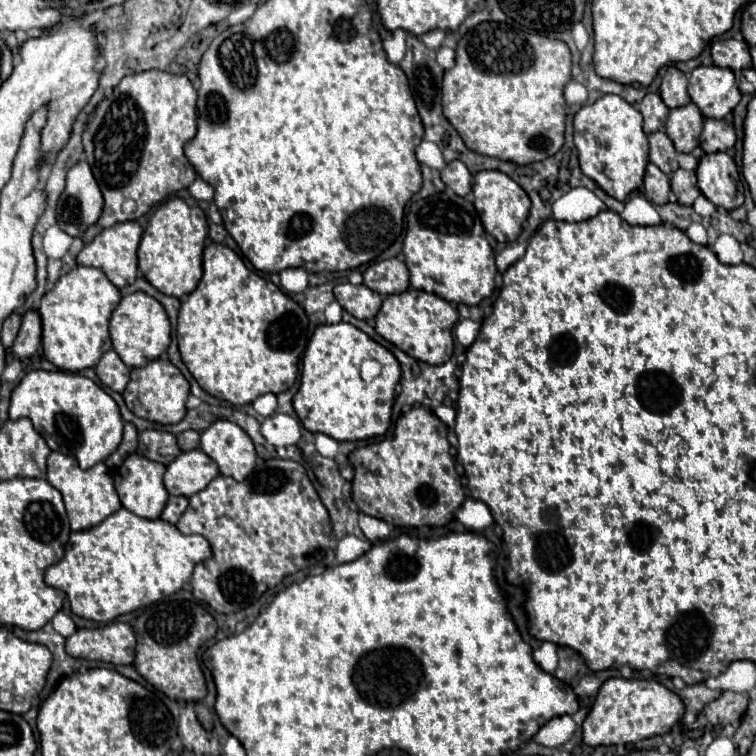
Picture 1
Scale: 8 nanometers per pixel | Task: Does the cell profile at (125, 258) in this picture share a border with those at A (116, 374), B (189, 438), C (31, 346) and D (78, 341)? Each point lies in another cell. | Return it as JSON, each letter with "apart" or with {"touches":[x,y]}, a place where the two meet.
{"A":"apart","B":"apart","C":"apart","D":{"touches":[102,272]}}

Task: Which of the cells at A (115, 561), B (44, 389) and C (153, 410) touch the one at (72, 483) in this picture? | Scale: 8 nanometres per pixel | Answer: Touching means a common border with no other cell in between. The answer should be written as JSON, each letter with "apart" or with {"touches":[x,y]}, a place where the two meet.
{"A":{"touches":[97,524]},"B":{"touches":[76,460]},"C":"apart"}

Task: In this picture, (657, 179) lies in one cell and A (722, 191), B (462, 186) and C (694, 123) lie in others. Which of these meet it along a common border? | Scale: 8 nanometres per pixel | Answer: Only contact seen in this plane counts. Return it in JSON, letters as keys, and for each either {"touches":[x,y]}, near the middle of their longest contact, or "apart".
{"A":"apart","B":"apart","C":"apart"}

